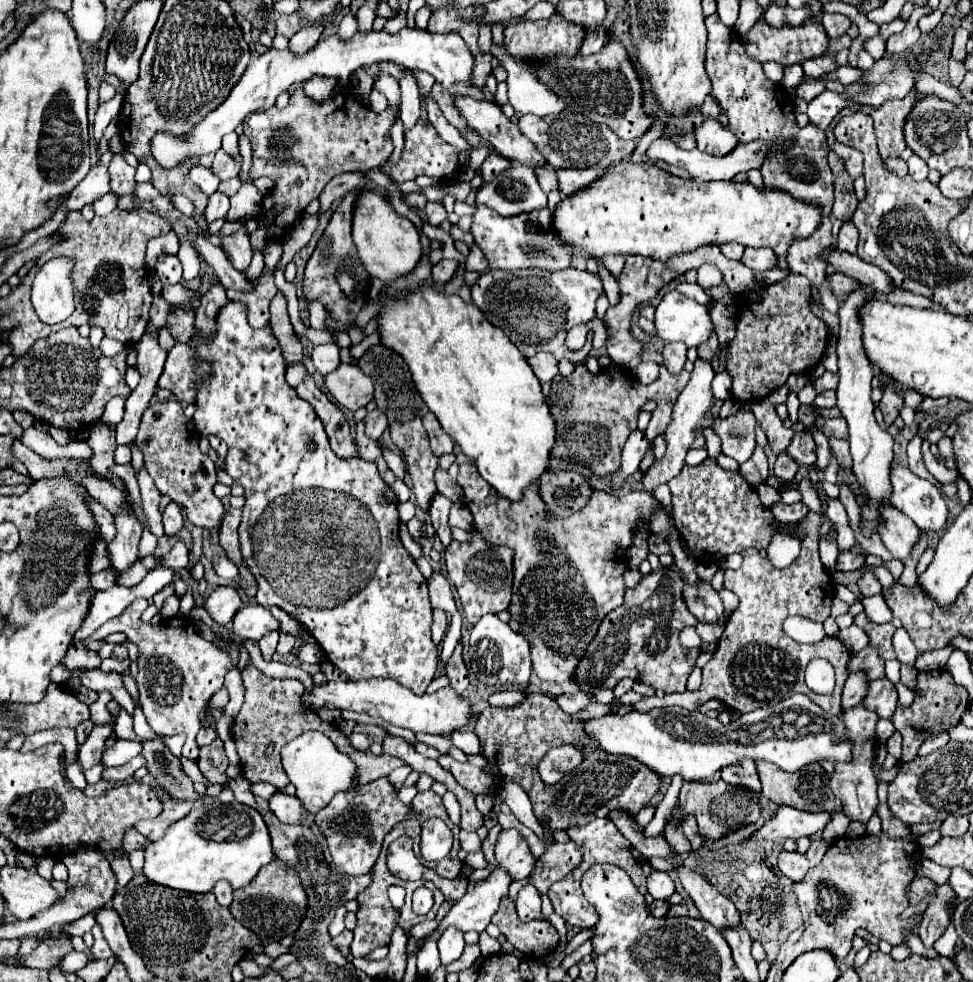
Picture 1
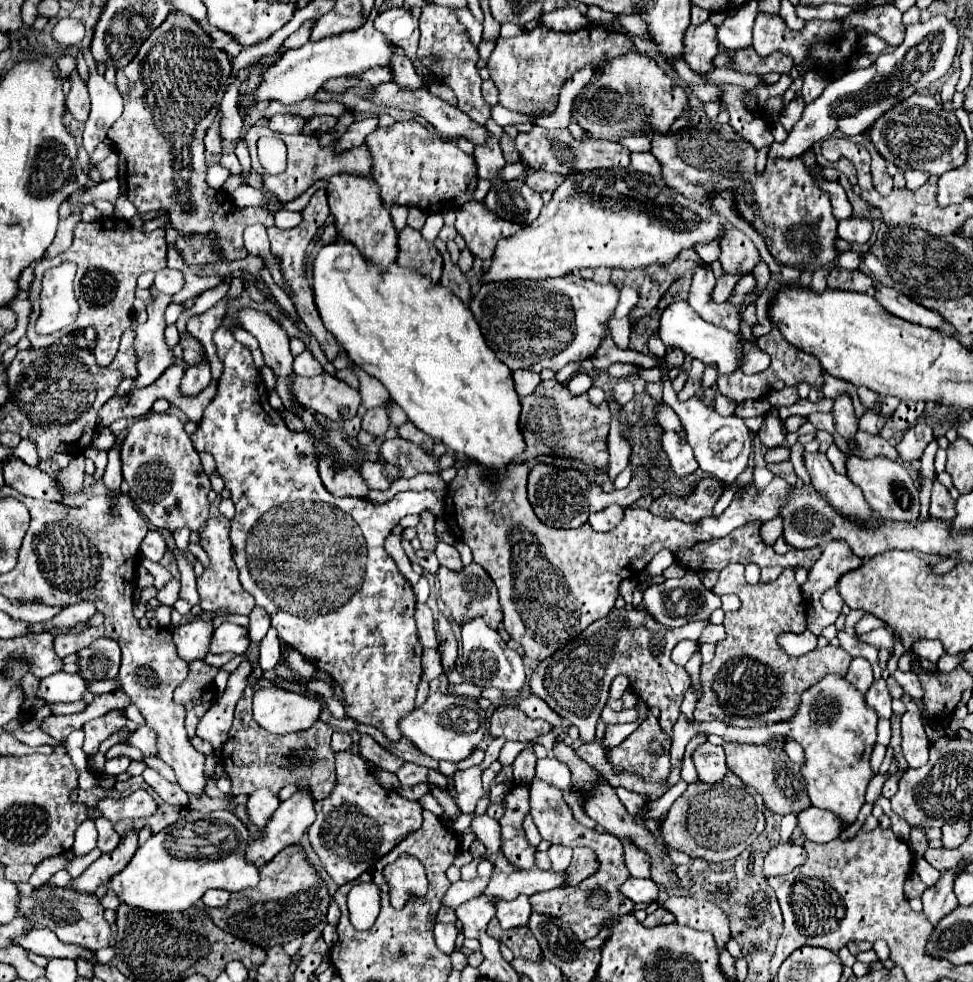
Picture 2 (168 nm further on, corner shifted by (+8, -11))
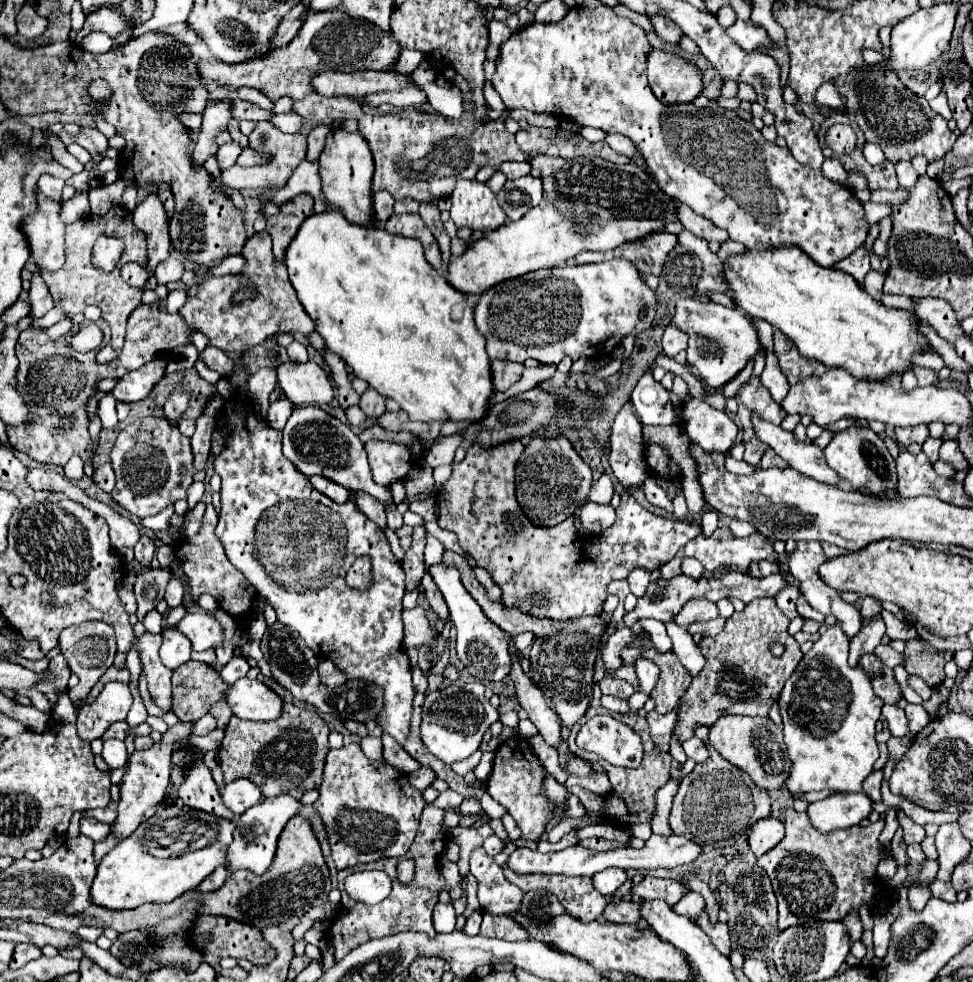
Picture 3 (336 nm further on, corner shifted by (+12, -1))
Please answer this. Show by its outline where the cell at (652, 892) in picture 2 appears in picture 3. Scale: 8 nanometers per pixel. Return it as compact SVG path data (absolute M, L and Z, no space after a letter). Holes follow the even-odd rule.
M604 869L604 871L592 875L592 885L606 897L612 897L616 893L616 889L626 881L626 877L628 875L624 869Z

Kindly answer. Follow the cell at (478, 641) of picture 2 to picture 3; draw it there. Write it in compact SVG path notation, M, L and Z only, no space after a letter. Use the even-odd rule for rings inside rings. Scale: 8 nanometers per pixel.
M432 565L428 567L434 583L440 587L448 609L450 609L450 619L458 629L458 657L462 661L462 665L480 681L492 681L492 683L500 683L508 677L510 673L510 649L508 649L508 641L504 637L504 631L500 627L496 627L480 609L480 605L472 599L472 595L464 589L462 581L460 581L460 573L454 565Z

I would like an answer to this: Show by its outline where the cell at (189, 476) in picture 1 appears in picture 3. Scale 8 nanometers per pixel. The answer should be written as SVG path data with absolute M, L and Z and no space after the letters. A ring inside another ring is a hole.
M146 417L128 425L118 435L110 457L116 473L116 487L110 497L112 503L126 513L148 517L178 499L186 499L186 489L194 475L190 439L176 427L170 427L164 417Z

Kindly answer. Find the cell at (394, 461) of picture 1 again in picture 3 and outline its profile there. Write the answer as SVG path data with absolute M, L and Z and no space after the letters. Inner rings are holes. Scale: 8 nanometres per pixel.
M354 405L354 407L348 407L348 409L346 409L346 419L348 419L348 423L350 423L350 425L354 425L354 427L362 427L362 425L366 423L364 411L360 411L360 409L358 409L358 405Z

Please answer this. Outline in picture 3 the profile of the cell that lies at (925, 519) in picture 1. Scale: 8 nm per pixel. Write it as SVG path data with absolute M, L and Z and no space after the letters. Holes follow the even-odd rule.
M852 425L844 431L838 431L830 443L824 447L826 463L840 473L854 489L868 489L870 493L882 493L896 487L896 461L888 453L884 441L870 429L862 425Z

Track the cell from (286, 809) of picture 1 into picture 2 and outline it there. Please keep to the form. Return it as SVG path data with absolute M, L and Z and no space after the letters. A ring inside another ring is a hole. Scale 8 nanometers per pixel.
M260 789L260 791L254 791L246 803L248 807L248 815L252 819L254 825L258 827L264 827L264 823L268 823L268 819L274 815L276 807L280 805L280 799L268 791L268 789Z

